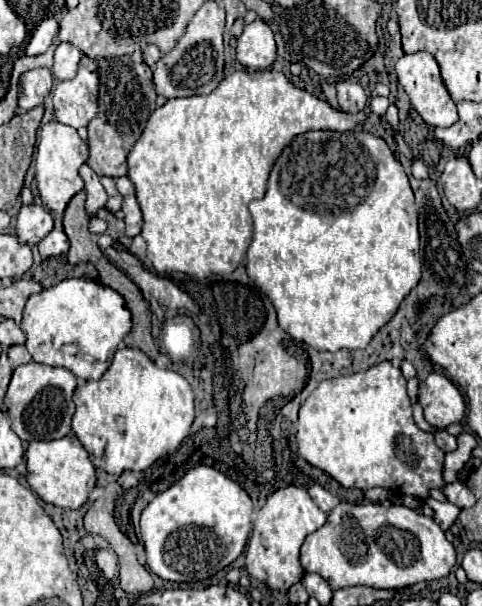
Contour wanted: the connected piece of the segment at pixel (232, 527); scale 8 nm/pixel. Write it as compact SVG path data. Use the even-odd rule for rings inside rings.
M201 461L142 512L140 534L148 568L172 582L198 582L214 576L242 554L252 532L252 510L250 496L236 482Z

